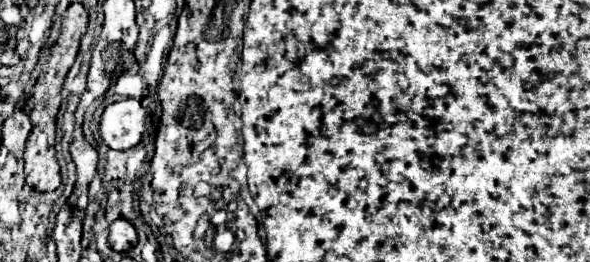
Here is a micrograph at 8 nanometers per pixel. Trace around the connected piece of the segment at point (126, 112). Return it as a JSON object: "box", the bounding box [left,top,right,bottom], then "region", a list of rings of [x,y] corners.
{"box":[101,99,145,149],"region":[[[123,99],[105,107],[101,117],[101,139],[111,149],[135,147],[145,131],[145,109],[139,99]]]}

